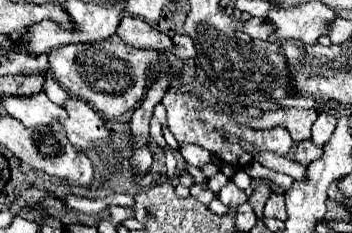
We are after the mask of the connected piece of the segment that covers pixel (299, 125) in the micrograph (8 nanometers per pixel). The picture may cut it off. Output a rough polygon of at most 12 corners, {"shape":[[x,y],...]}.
{"shape":[[265,110],[259,118],[237,122],[253,128],[285,126],[293,140],[305,140],[315,110]]}

